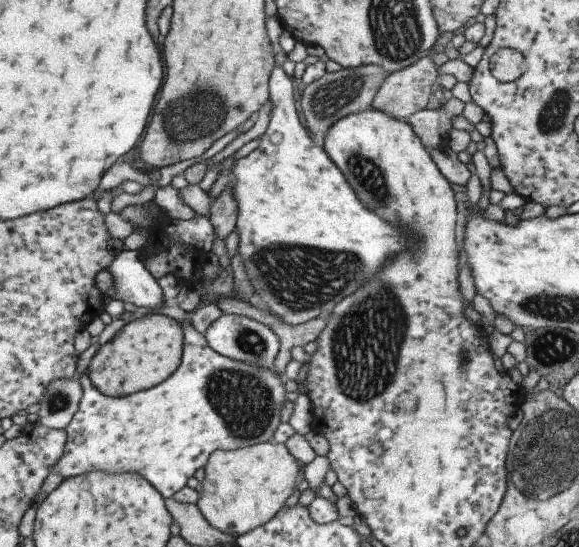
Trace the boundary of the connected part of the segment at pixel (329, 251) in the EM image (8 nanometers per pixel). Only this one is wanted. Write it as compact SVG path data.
M279 65L273 66L273 71L269 73L269 103L271 103L271 111L269 111L269 123L263 134L260 135L258 145L245 157L237 159L231 175L233 175L233 199L237 201L237 219L235 219L235 233L237 233L237 253L241 255L239 261L243 265L245 277L253 289L253 293L261 298L260 305L267 307L274 316L279 317L281 321L287 325L299 325L305 323L315 317L327 318L333 305L337 301L341 301L345 295L353 293L353 289L357 289L369 275L373 275L391 255L395 255L397 251L401 251L405 245L409 247L409 241L403 237L401 229L387 225L385 221L381 221L379 217L375 217L375 213L365 211L361 199L357 199L357 193L353 193L353 189L349 187L349 183L345 181L345 175L333 164L333 161L327 157L323 147L314 145L311 138L307 135L307 129L301 125L298 119L298 113L293 104L293 85L290 78Z

